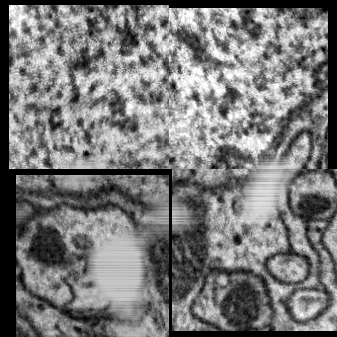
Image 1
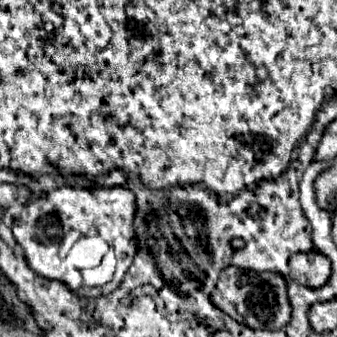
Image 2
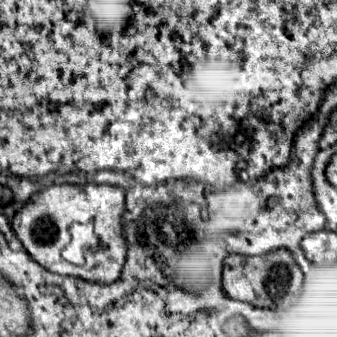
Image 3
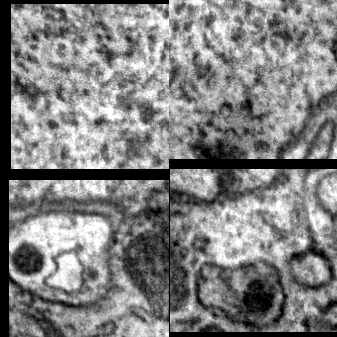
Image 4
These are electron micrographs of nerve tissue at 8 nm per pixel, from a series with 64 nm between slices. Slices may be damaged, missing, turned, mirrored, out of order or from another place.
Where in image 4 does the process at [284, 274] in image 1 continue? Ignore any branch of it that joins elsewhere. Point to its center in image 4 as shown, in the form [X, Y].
[311, 270]

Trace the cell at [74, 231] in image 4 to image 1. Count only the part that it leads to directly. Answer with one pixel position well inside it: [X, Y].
[45, 245]

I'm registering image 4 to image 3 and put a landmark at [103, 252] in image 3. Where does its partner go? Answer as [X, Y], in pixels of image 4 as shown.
[91, 280]

